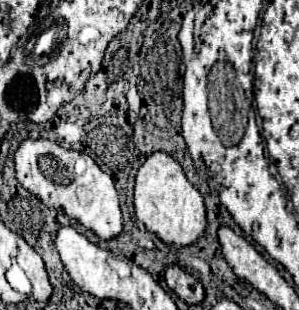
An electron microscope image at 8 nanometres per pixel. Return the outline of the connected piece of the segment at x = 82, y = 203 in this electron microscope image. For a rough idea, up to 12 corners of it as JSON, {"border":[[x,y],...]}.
{"border":[[24,140],[16,178],[100,240],[122,232],[114,180],[88,154]]}

